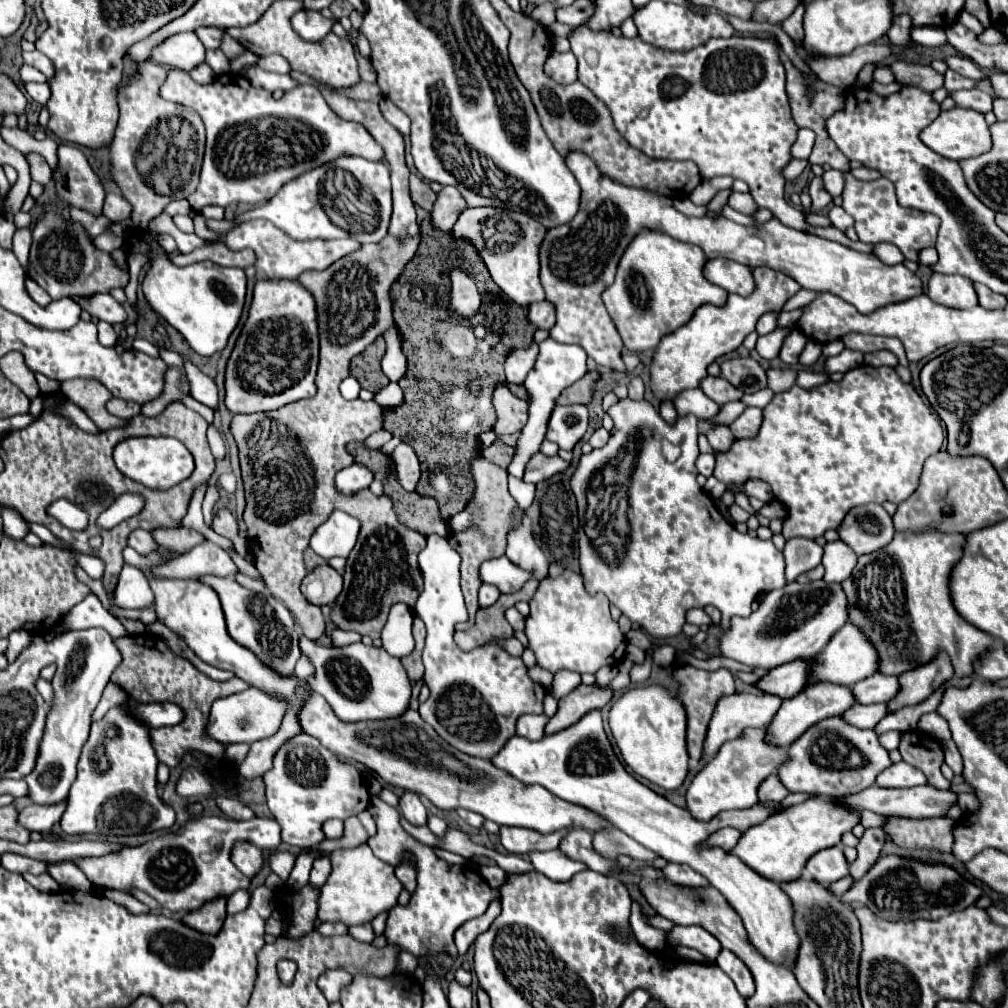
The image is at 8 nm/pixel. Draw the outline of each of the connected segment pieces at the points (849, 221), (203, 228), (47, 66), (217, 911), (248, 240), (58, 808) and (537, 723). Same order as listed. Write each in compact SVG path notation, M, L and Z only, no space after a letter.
M833 207L829 211L829 219L831 219L831 225L837 227L839 231L845 231L847 227L853 225L853 217L849 213L845 213L843 207Z
M197 215L194 219L194 233L205 240L216 240L220 237L220 234L210 230L206 223L204 222L204 217L202 215Z
M37 49L31 51L31 53L23 53L23 61L25 61L27 65L37 67L41 73L45 73L47 79L53 77L53 63L51 63L43 53L39 53Z
M217 899L217 901L209 901L203 905L203 909L199 909L197 913L187 913L183 917L183 923L199 933L205 935L215 935L223 921L225 921L225 899Z
M251 219L247 223L241 223L235 227L231 233L225 235L225 245L231 251L241 251L241 249L253 249L255 251L255 269L265 275L267 279L287 279L287 281L297 281L297 277L305 271L323 271L329 265L333 265L337 259L355 253L361 249L359 241L353 241L351 237L347 239L333 239L333 241L295 241L287 237L283 231L279 231L273 223L265 219Z
M59 803L59 805L29 805L25 807L19 817L17 817L17 823L25 825L25 829L29 831L39 831L39 833L49 833L51 827L61 819L65 811L65 803Z
M521 715L517 719L517 735L529 741L539 741L545 735L543 733L545 723L547 723L545 715Z

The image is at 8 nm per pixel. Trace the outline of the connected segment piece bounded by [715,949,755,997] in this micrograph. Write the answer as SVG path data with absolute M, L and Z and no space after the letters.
M723 949L715 961L735 983L737 991L743 997L749 997L755 992L754 979L747 966L729 949Z

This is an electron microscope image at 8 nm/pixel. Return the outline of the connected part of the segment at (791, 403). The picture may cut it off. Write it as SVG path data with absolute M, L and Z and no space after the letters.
M859 365L855 369L849 369L841 381L829 381L825 385L819 385L819 387L813 387L813 389L801 389L797 385L793 385L789 391L783 391L783 393L777 393L771 403L763 409L763 425L759 429L759 433L751 439L735 439L735 443L731 445L729 451L723 451L723 453L715 453L715 471L713 475L725 483L727 491L735 493L731 487L737 485L737 487L743 487L747 481L751 479L759 479L759 481L765 481L771 485L771 491L775 495L777 501L781 501L785 507L787 507L787 519L783 523L783 537L785 539L791 539L791 537L807 537L807 539L815 539L819 535L823 535L827 529L837 529L845 517L845 513L851 509L851 507L857 507L857 505L867 505L867 503L885 503L885 501L891 501L891 503L901 503L905 501L915 489L917 489L917 483L919 483L919 475L921 475L921 469L923 469L923 463L933 455L937 453L937 449L941 447L943 443L943 423L941 419L937 417L937 413L933 411L933 407L929 407L923 397L915 391L913 385L909 383L903 383L897 373L893 371L893 367L871 367L871 365Z

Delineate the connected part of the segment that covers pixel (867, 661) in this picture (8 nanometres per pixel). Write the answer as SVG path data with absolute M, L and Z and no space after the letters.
M845 623L835 635L833 641L813 659L809 667L809 683L815 685L817 681L829 681L835 685L855 685L857 681L873 675L877 671L877 653L871 647L871 643L865 641L865 635L853 625Z

